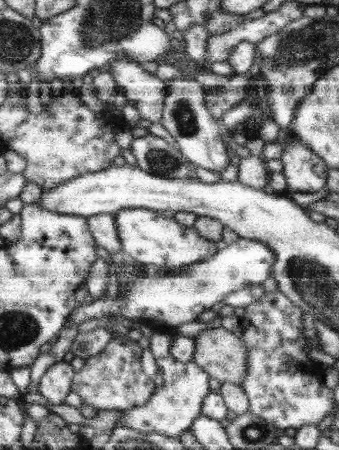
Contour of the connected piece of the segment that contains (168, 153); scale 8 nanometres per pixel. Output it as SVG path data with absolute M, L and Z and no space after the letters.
M147 134L131 143L137 167L153 176L177 178L179 180L201 180L213 184L223 180L223 174L197 166L189 162L178 149L176 143L168 143L163 138Z

